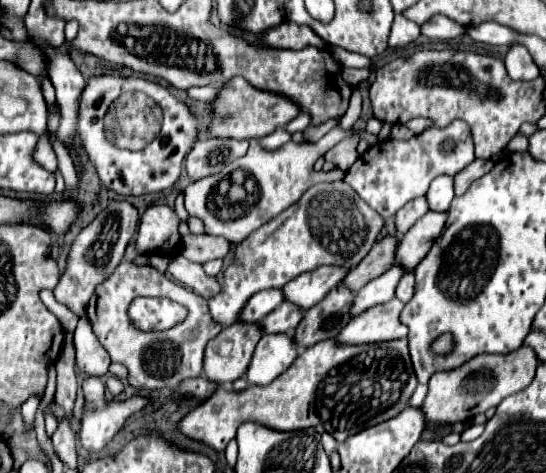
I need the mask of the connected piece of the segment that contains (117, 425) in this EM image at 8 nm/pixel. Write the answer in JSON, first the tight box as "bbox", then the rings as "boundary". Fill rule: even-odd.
{"bbox":[81,376,147,453],"boundary":[[[89,376],[83,382],[85,410],[81,418],[81,446],[90,453],[101,452],[123,428],[127,418],[139,412],[139,406],[147,404],[147,400],[141,396],[133,396],[125,402],[107,402],[105,389],[105,383],[95,376]]]}

